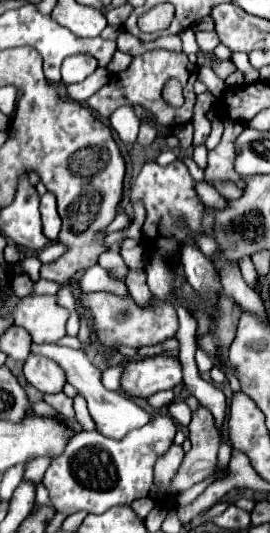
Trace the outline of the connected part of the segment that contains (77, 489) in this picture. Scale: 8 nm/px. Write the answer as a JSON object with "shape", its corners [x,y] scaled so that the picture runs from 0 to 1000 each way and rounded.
{"shape":[[[581,769],[559,773],[552,795],[515,807],[485,807],[448,826],[411,826],[359,807],[300,807],[278,822],[263,822],[248,844],[181,871],[159,897],[204,957],[233,964],[278,964],[293,957],[381,964],[419,949],[470,949],[500,934],[544,931],[567,912],[574,867],[633,841],[648,814],[656,799],[641,784]]]}

